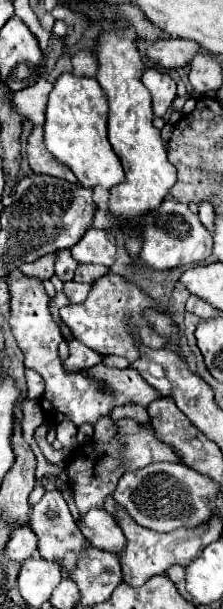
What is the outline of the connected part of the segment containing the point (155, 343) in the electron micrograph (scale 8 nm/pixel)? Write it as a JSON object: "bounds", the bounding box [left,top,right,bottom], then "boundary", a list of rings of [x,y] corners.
{"bounds":[61,275,165,361],"boundary":[[[105,275],[97,279],[89,291],[89,297],[81,305],[67,305],[63,307],[61,319],[63,323],[73,331],[75,339],[81,341],[83,345],[91,347],[93,351],[101,355],[121,355],[129,361],[137,361],[139,357],[139,345],[151,347],[151,349],[161,349],[165,345],[163,337],[157,337],[149,325],[145,325],[145,319],[141,317],[141,311],[145,307],[157,307],[159,303],[145,295],[141,289],[135,285],[127,283],[119,275]]]}

